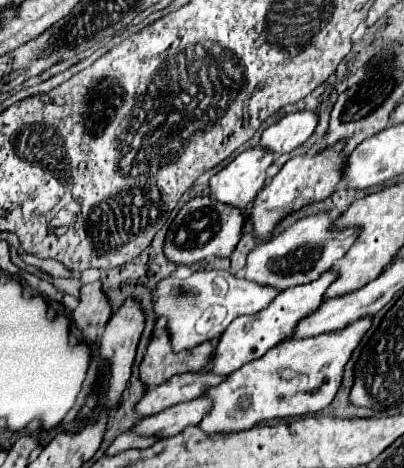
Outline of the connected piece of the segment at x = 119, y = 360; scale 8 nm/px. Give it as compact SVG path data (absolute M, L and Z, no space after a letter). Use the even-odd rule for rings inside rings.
M126 299L124 305L112 313L110 321L106 323L106 329L100 337L100 355L104 361L108 361L110 365L110 379L108 379L108 407L114 407L126 385L128 385L128 379L130 379L130 369L132 369L132 363L134 363L134 355L136 355L136 347L138 347L138 341L140 341L140 335L144 331L144 321L146 321L146 315L140 307L138 301L134 299Z

